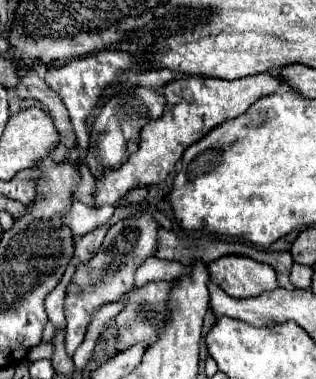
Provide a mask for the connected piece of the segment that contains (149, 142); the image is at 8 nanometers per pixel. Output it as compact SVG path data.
M264 73L264 75L250 75L234 81L224 81L218 77L202 77L202 75L186 75L182 79L170 81L164 87L166 107L164 115L160 119L148 121L140 131L140 145L138 151L128 157L124 165L118 169L108 169L98 181L94 191L94 207L102 205L118 205L122 197L130 189L136 187L148 187L154 183L162 183L168 173L174 169L176 161L182 157L182 153L196 143L200 137L204 137L212 127L220 125L226 119L242 115L254 101L258 101L264 95L278 93L286 89L284 79L276 73Z

